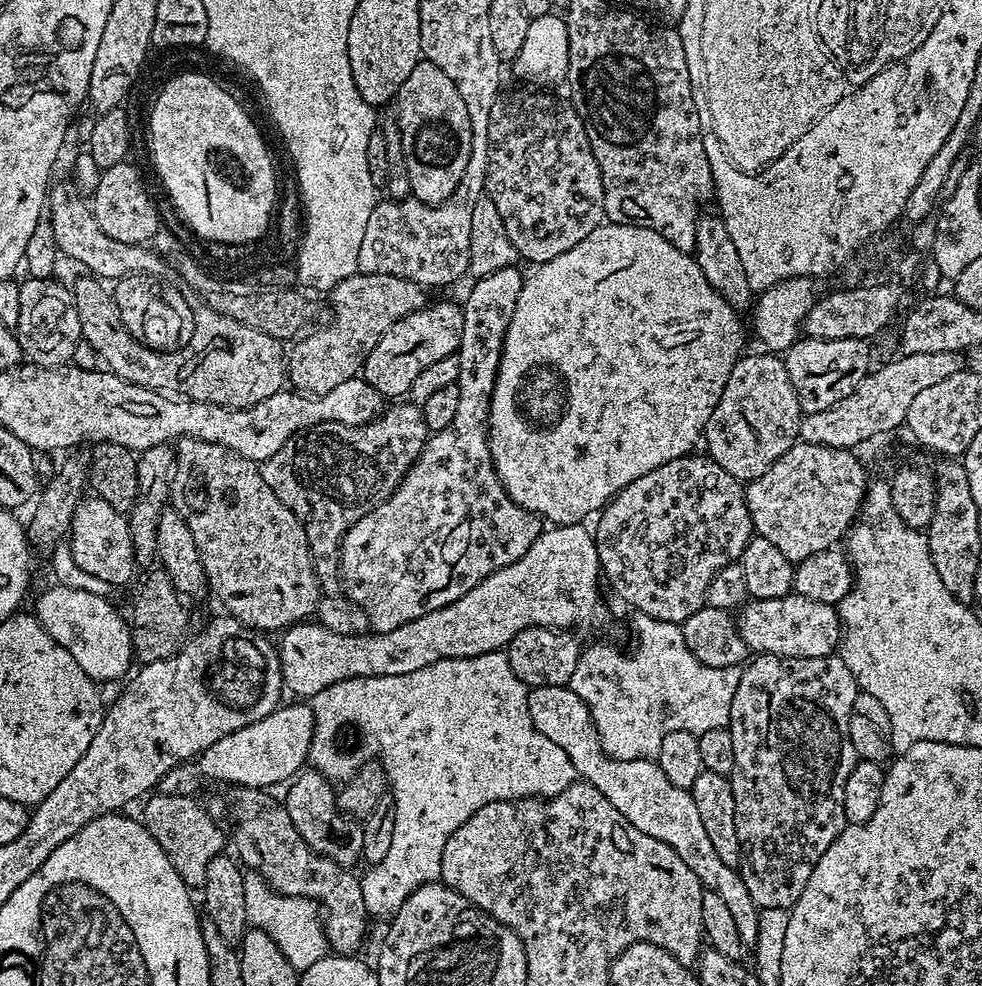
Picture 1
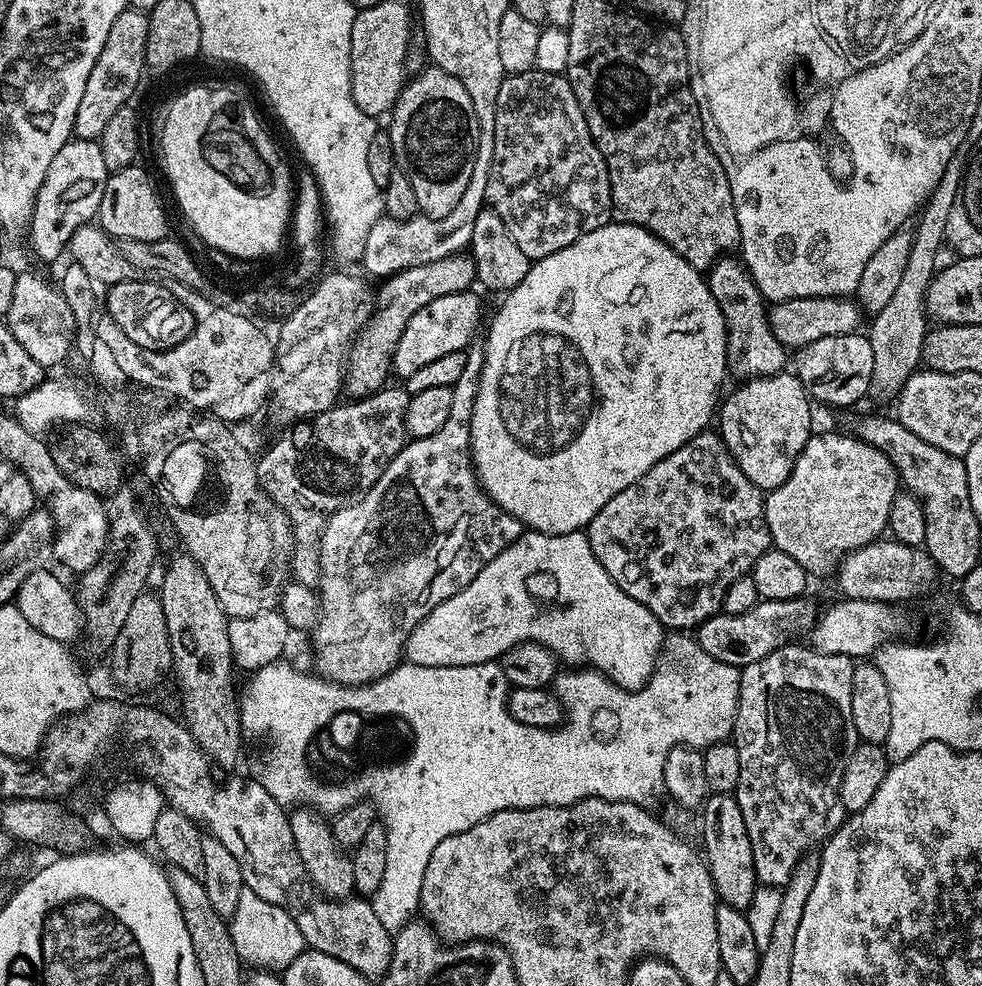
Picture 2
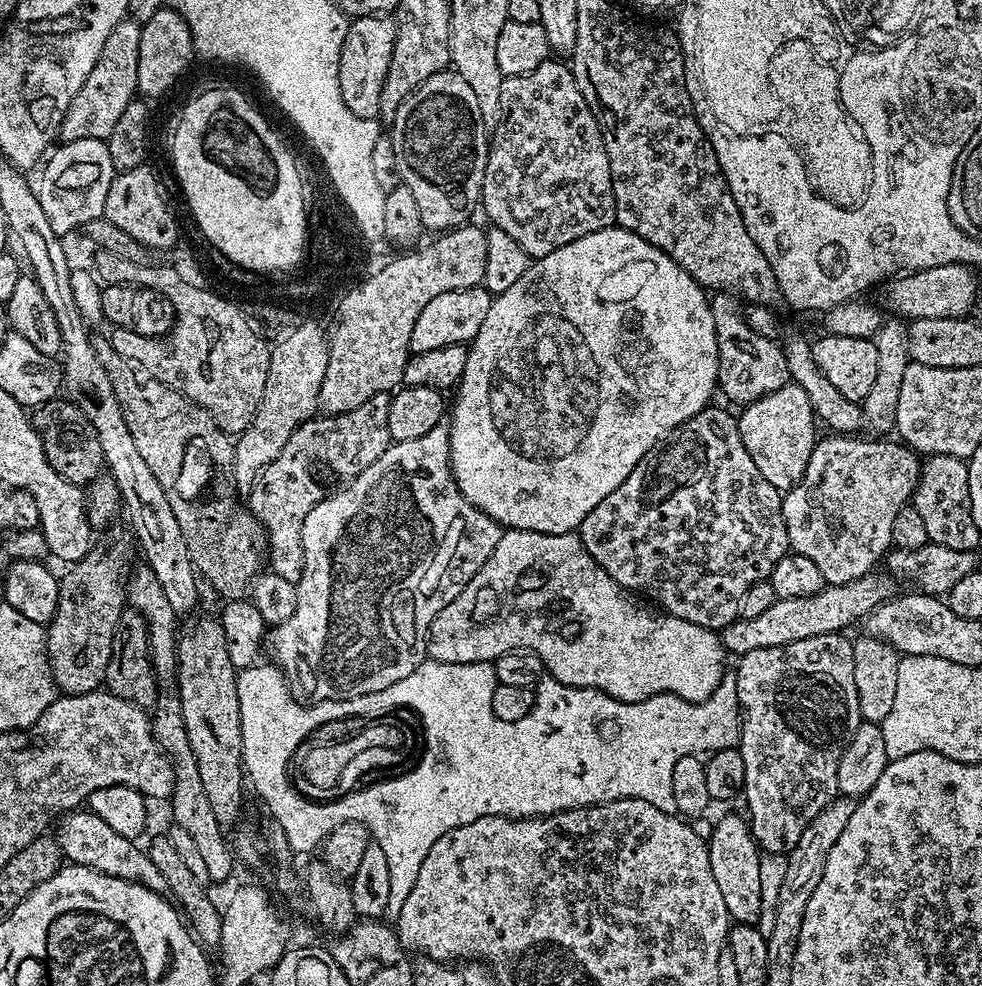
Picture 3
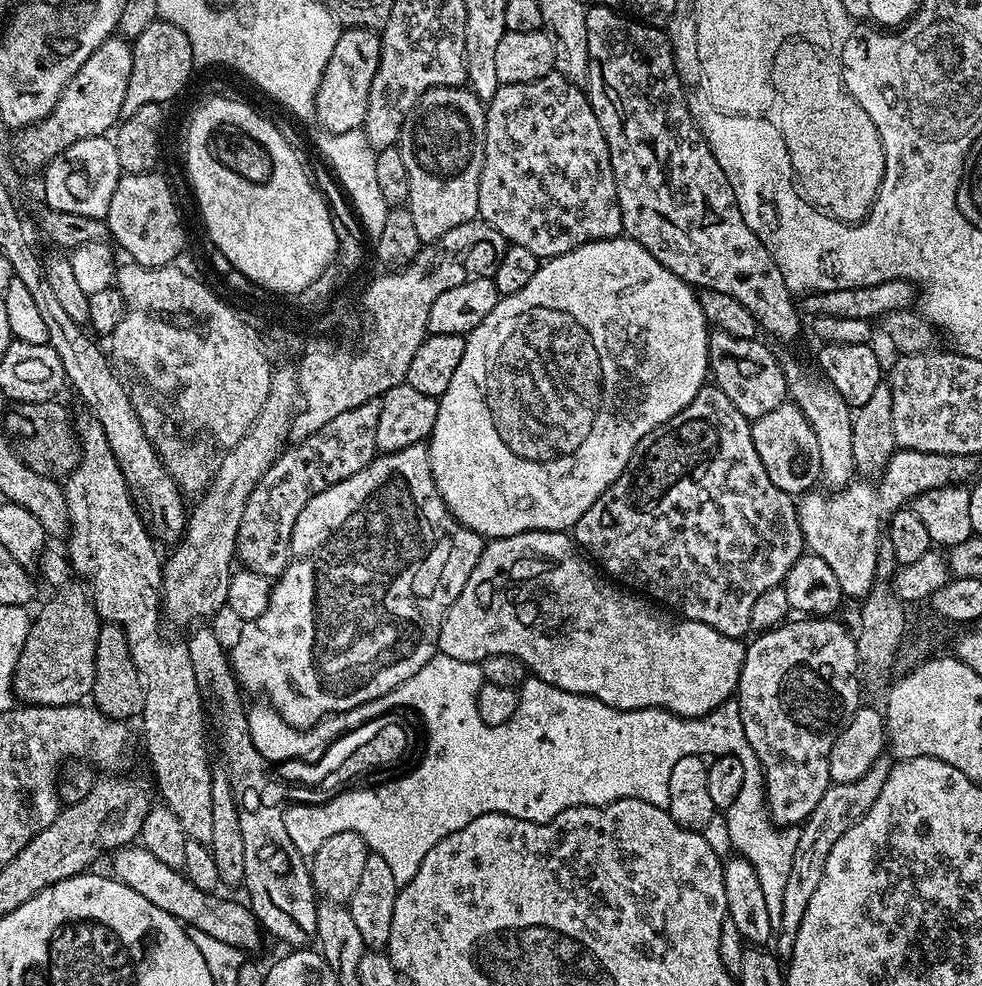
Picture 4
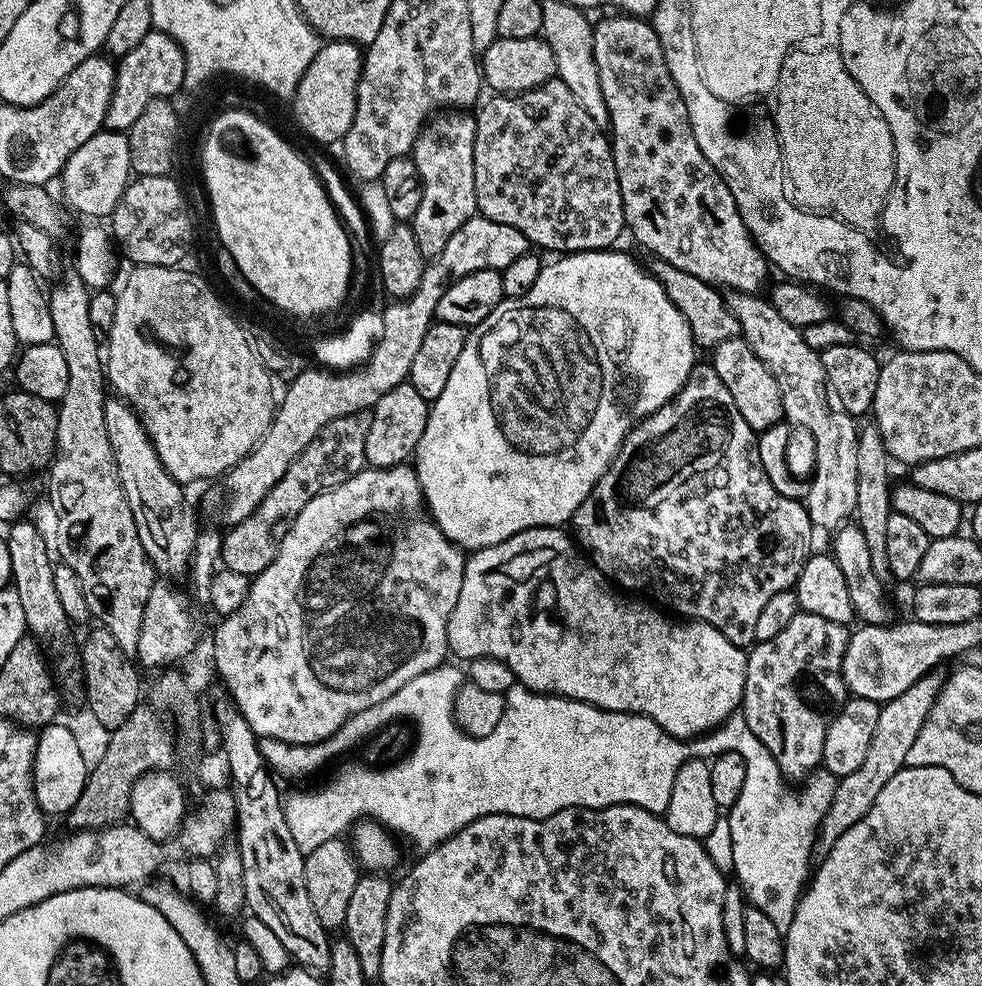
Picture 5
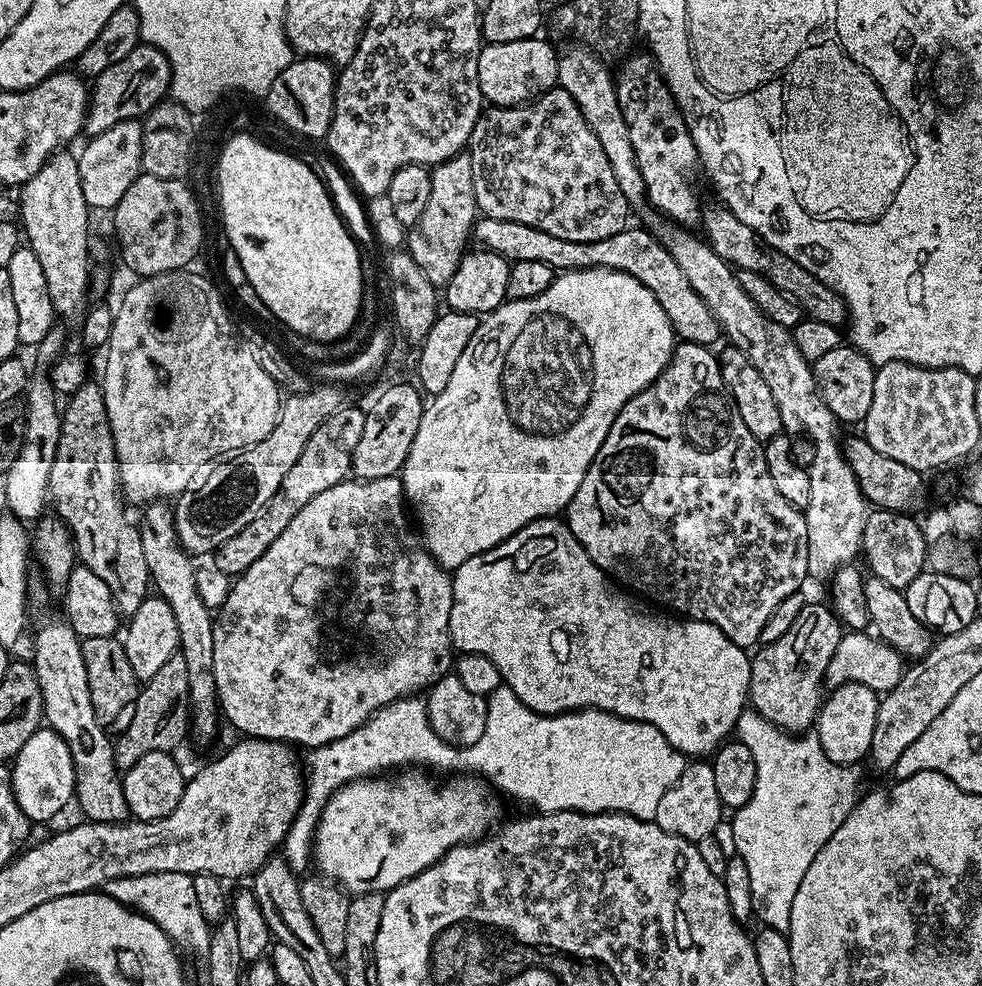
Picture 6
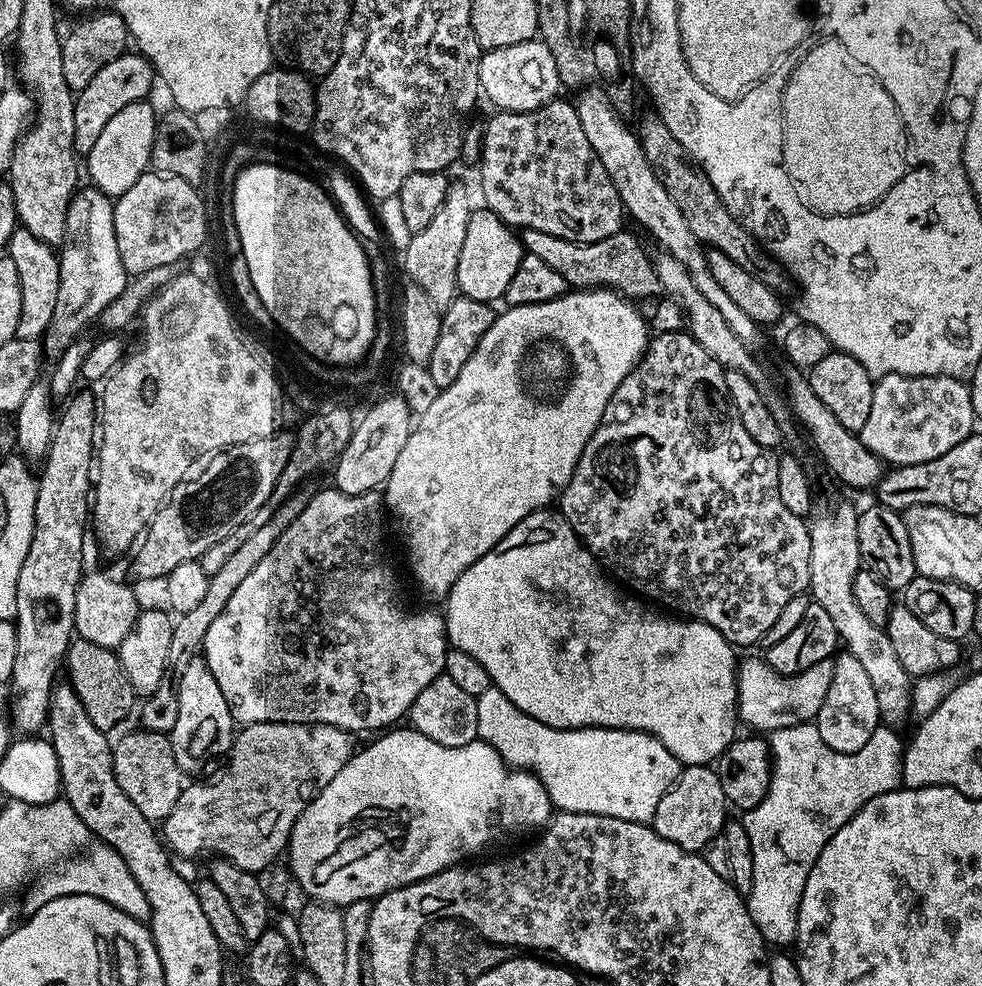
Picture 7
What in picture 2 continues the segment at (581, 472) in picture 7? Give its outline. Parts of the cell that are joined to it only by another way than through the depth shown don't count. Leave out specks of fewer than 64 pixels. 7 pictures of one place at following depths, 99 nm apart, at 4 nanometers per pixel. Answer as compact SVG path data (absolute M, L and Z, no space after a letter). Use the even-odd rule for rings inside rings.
M705 430L699 432L690 442L686 442L686 446L674 450L674 454L662 458L662 462L650 466L650 470L646 470L646 474L642 474L642 478L638 478L638 482L626 486L626 490L622 490L622 494L614 494L614 498L610 498L610 502L606 502L606 506L602 506L602 510L598 510L598 514L594 514L594 518L588 523L586 535L590 542L590 550L594 550L594 558L598 558L598 562L602 562L606 574L610 574L610 578L614 578L614 582L618 582L618 586L622 586L622 590L626 590L626 594L630 594L630 598L642 602L642 606L649 608L660 619L665 629L692 630L710 617L722 612L724 596L728 593L728 587L738 578L749 575L752 567L756 565L756 560L762 558L762 554L766 554L769 548L773 547L772 534L768 529L764 513L764 498L765 493L762 489L756 486L736 465L736 460L725 446L724 437L720 435L719 431Z

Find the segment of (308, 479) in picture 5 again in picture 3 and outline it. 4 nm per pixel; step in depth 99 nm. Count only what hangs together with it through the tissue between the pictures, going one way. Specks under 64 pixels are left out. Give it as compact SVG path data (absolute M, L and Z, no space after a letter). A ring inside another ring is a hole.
M387 392L374 394L374 398L362 402L358 410L346 410L342 414L317 415L300 424L290 442L282 446L282 454L262 470L246 493L246 507L268 533L267 563L278 578L295 584L304 569L302 552L302 522L306 514L327 498L333 490L353 480L366 466L374 466L388 445L390 438L390 402Z

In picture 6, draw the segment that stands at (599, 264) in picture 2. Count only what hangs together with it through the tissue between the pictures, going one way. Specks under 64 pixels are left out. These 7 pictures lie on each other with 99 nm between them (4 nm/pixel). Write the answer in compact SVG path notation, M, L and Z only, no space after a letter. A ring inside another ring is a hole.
M609 268L561 272L542 294L538 294L538 298L508 300L487 313L480 320L478 330L474 330L470 346L462 350L462 358L458 358L454 365L454 374L450 374L446 390L431 397L425 407L422 422L418 422L418 434L414 434L410 454L402 469L404 495L414 513L419 535L428 553L442 567L454 570L462 566L462 562L498 546L503 540L509 540L518 529L530 522L559 517L574 498L578 486L582 486L582 478L586 478L586 470L590 470L594 454L598 454L602 442L606 442L606 434L610 434L610 426L614 426L614 418L622 406L626 406L630 398L649 388L658 379L664 367L671 362L672 349L677 343L676 331L670 326L670 318L666 318L666 310L662 310L658 298L654 298L654 294L650 294L650 290L646 290L638 278L630 278L630 274Z

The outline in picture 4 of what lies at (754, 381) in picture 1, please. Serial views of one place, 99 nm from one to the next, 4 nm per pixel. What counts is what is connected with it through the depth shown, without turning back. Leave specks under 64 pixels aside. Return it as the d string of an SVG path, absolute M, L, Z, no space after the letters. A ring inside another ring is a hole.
M785 402L778 410L770 410L770 414L751 421L751 426L754 450L758 450L758 458L762 458L762 466L766 466L766 474L770 474L770 482L774 482L778 490L799 498L817 487L821 479L818 438L814 438L814 430L799 406Z

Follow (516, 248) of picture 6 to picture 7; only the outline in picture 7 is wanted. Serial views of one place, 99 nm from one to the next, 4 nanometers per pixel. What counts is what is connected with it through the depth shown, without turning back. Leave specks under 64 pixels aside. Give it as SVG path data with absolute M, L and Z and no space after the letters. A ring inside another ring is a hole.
M526 228L519 233L519 238L525 253L542 258L542 262L558 270L558 274L566 278L569 289L609 288L619 296L639 302L645 313L652 312L650 328L653 333L681 331L685 327L686 317L680 303L670 296L662 295L653 257L648 257L643 242L628 231L610 234L610 238L598 238L598 242L570 242L566 238L554 238L554 234L545 234L543 230Z

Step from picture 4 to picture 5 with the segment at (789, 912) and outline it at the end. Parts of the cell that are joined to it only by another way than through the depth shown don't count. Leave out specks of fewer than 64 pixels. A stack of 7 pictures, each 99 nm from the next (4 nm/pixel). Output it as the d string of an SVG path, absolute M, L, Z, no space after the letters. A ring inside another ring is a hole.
M933 670L927 676L918 678L918 682L910 686L910 690L898 694L898 698L888 700L881 707L878 722L874 725L874 738L870 738L862 766L858 766L854 774L846 774L836 781L834 802L830 802L826 818L822 818L820 834L816 838L814 852L817 857L824 857L832 849L834 842L838 842L838 838L842 838L842 834L846 834L846 830L850 830L850 826L854 826L854 822L858 822L866 814L866 810L874 806L874 798L878 798L882 786L886 786L886 782L890 782L890 778L894 778L894 774L905 767L906 753L910 751L910 746L914 746L914 738L918 738L918 730L922 730L922 726L928 721L930 710L940 693L942 676L939 674L939 671Z

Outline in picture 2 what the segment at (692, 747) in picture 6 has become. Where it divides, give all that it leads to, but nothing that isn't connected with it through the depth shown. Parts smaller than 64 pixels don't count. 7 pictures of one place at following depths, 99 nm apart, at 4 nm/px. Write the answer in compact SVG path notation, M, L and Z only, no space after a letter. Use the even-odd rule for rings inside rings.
M528 530L525 531L524 535L519 536L514 543L507 544L502 550L502 554L498 554L489 564L482 566L482 570L473 578L470 586L458 590L458 594L446 598L446 602L434 606L434 610L430 614L426 614L426 618L422 618L422 622L409 634L408 641L404 644L403 659L409 664L417 664L418 666L474 666L475 664L491 664L499 661L500 657L505 652L509 652L514 646L531 642L546 646L556 655L557 661L564 663L565 660L565 665L591 666L597 672L603 672L620 688L633 689L644 685L653 672L655 672L665 639L666 629L661 624L660 619L649 608L642 606L642 602L630 598L630 594L626 594L626 590L622 590L622 586L618 586L618 582L614 582L614 578L610 578L610 574L606 574L602 562L598 562L598 558L594 558L594 550L590 550L590 542L583 531L562 534L561 536L551 536L550 534Z

